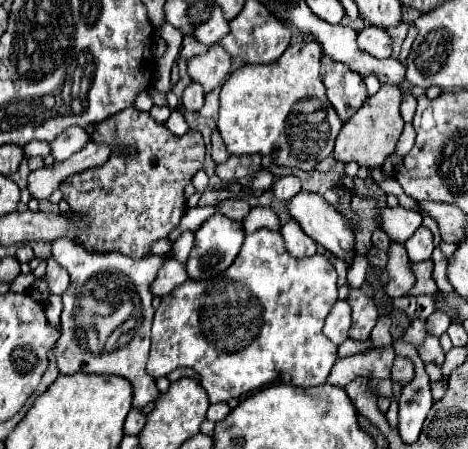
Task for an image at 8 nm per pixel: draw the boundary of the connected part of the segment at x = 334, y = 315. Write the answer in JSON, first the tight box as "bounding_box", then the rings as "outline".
{"bounding_box":[323,301,351,343],"outline":[[[337,301],[333,305],[333,309],[329,311],[327,319],[325,319],[325,327],[323,333],[335,343],[343,343],[345,339],[349,339],[349,327],[351,327],[351,307],[347,301]]]}

